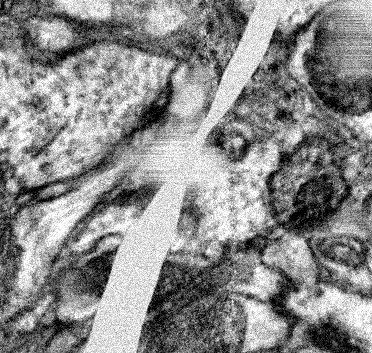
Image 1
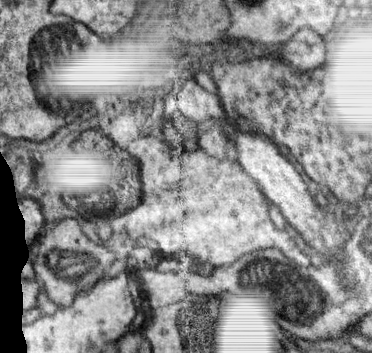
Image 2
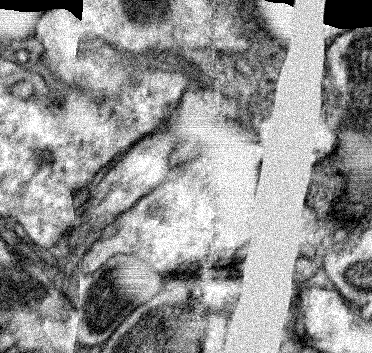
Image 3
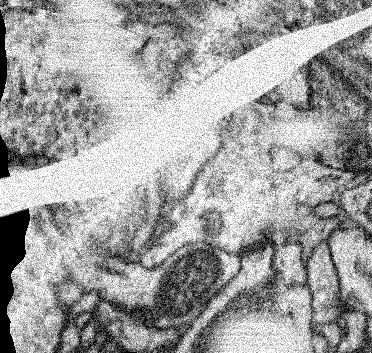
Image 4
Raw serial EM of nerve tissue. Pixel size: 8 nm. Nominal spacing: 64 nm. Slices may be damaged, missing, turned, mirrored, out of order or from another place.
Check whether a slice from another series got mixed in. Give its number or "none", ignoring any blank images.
none

